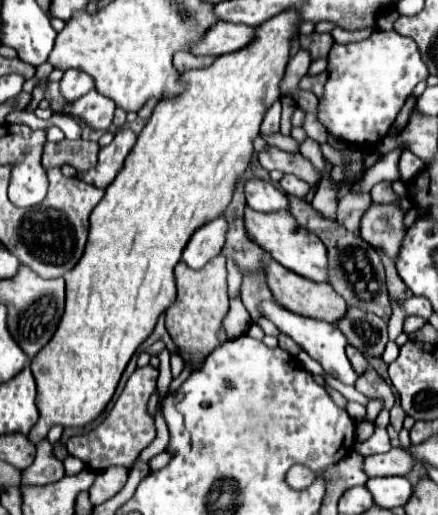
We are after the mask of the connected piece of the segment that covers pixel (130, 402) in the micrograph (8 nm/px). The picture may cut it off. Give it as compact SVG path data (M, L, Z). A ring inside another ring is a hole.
M146 365L142 369L138 367L130 375L122 395L118 397L118 401L114 403L114 407L110 409L106 419L94 431L68 439L68 443L66 443L68 453L78 457L94 473L100 473L112 465L130 467L134 463L134 459L140 455L140 451L146 449L156 437L154 419L148 415L148 401L150 401L152 393L156 391L156 379L158 379L158 369L154 369L150 365Z

